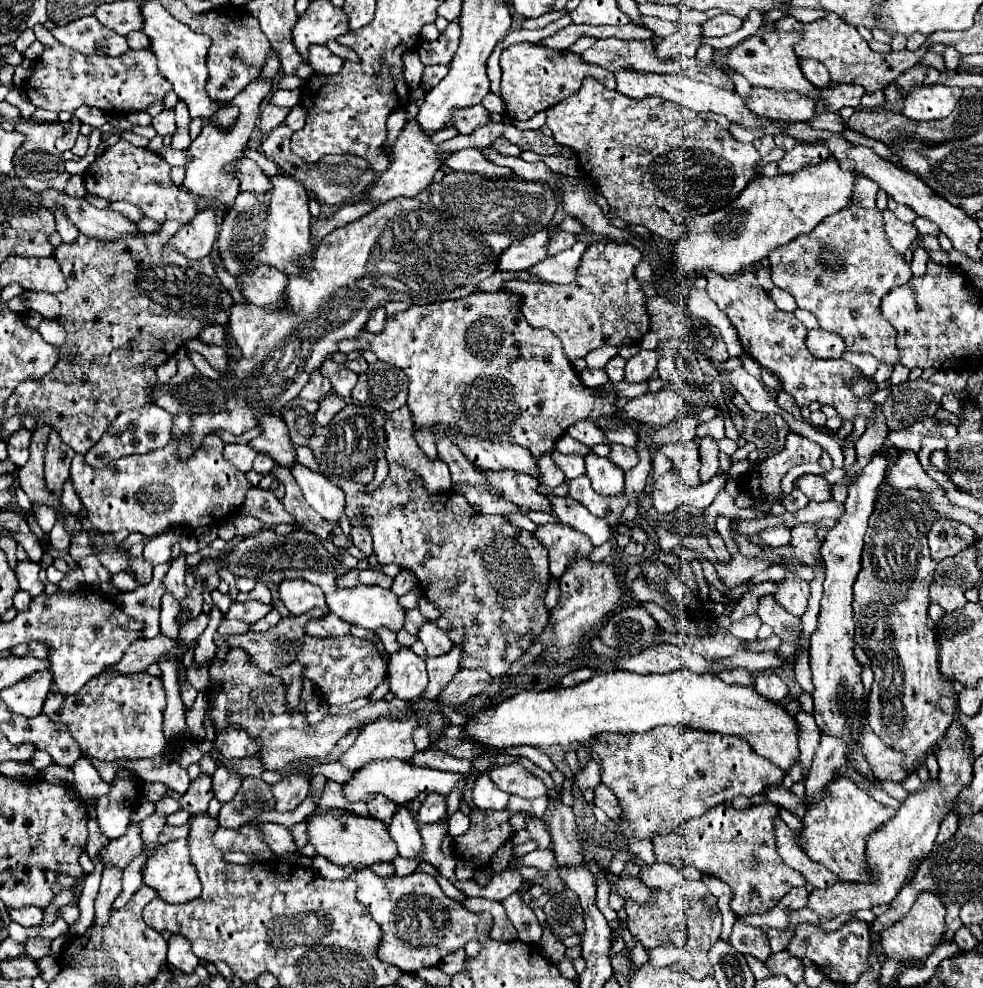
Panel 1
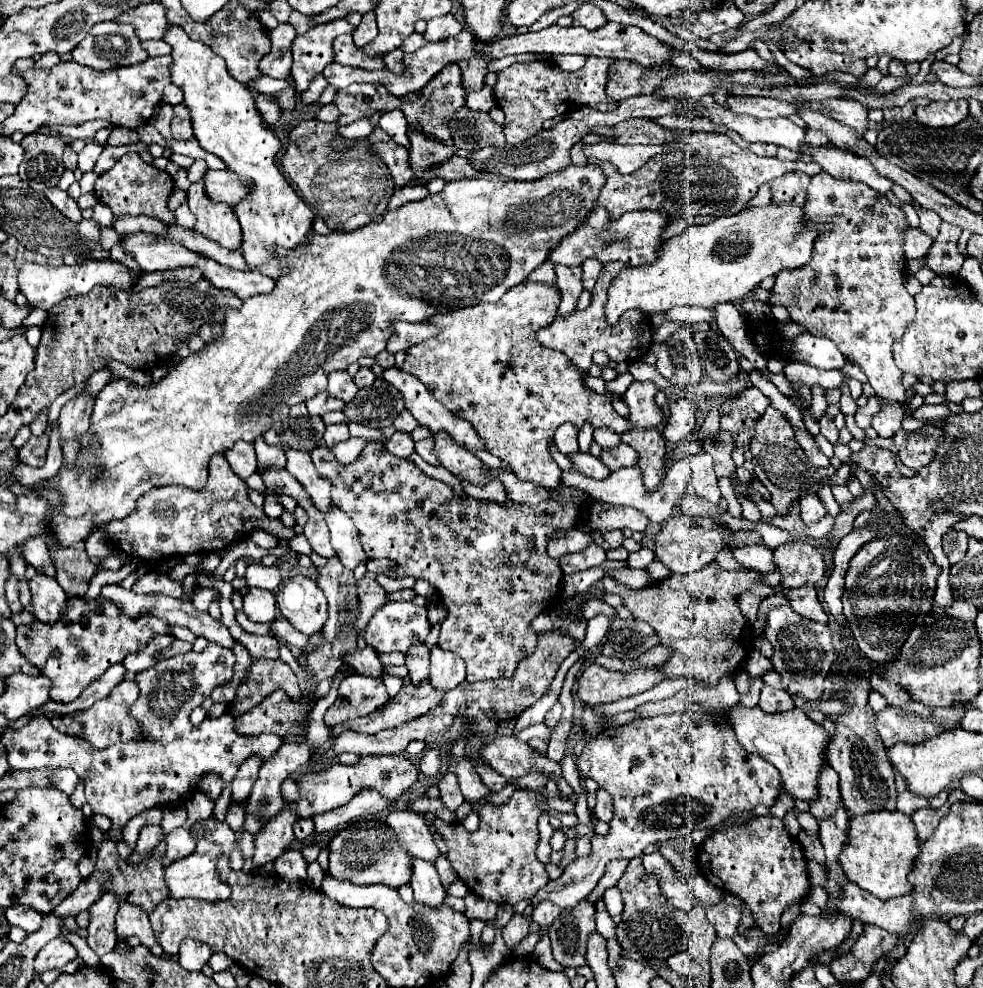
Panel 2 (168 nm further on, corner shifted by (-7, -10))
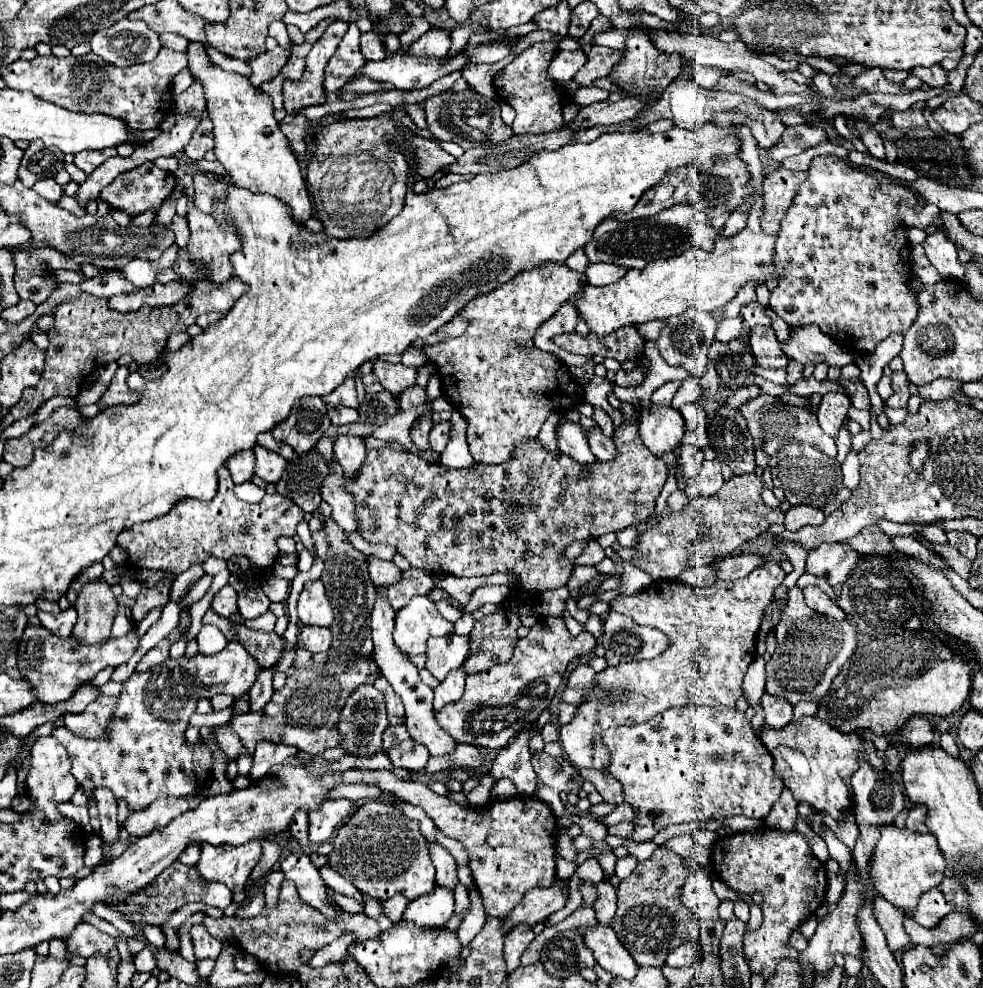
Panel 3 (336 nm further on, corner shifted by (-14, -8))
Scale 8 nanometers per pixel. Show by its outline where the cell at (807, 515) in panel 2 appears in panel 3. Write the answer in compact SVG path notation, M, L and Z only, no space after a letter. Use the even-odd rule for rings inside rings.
M793 505L785 513L785 529L789 531L799 531L805 525L821 525L825 519L821 509L815 509L811 505Z

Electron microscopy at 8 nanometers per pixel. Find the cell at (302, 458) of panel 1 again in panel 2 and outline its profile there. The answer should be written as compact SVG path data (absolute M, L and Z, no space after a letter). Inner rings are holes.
M370 443L362 451L360 459L350 465L340 465L326 447L310 451L310 457L326 479L332 483L332 501L342 509L356 525L364 553L370 559L390 559L394 565L386 571L390 579L414 577L430 581L446 607L448 615L442 621L438 645L460 655L466 663L466 681L482 679L510 679L520 663L536 651L538 635L530 625L542 613L548 611L560 593L562 571L554 559L546 553L546 539L554 531L566 531L574 527L580 507L560 507L554 501L542 501L538 505L520 505L508 501L504 507L494 501L454 499L446 493L450 485L428 477L420 467L408 459L390 455L382 443ZM544 511L554 513L552 519L542 517Z

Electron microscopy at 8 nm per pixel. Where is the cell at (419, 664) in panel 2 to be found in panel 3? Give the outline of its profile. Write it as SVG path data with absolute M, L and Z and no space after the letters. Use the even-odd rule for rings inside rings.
M447 635L431 637L427 641L427 669L429 673L443 681L451 669L459 669L469 653L469 637Z

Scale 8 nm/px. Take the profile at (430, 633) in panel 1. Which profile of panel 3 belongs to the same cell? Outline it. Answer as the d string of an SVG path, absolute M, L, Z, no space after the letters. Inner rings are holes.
M455 669L447 675L447 679L435 689L435 697L433 697L433 709L439 711L441 707L455 703L463 697L463 689L465 689L465 671L463 669Z

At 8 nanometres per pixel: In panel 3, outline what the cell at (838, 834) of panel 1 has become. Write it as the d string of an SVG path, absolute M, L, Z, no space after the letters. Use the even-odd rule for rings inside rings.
M895 825L881 827L881 839L877 841L873 859L871 859L871 879L879 895L883 895L891 905L913 913L919 897L927 891L937 887L945 877L947 865L945 857L937 847L935 837L931 833L911 833L909 829L899 829Z

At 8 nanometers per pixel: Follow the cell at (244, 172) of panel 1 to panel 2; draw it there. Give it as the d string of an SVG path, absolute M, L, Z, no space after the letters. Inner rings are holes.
M206 171L204 183L210 199L222 201L228 205L240 203L240 199L248 197L248 191L252 191L250 181L240 179L238 175L232 175L232 171Z

